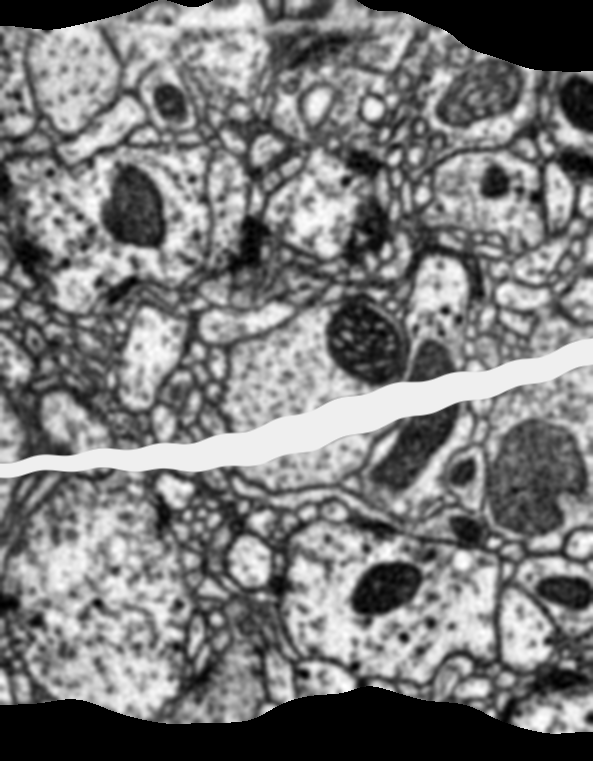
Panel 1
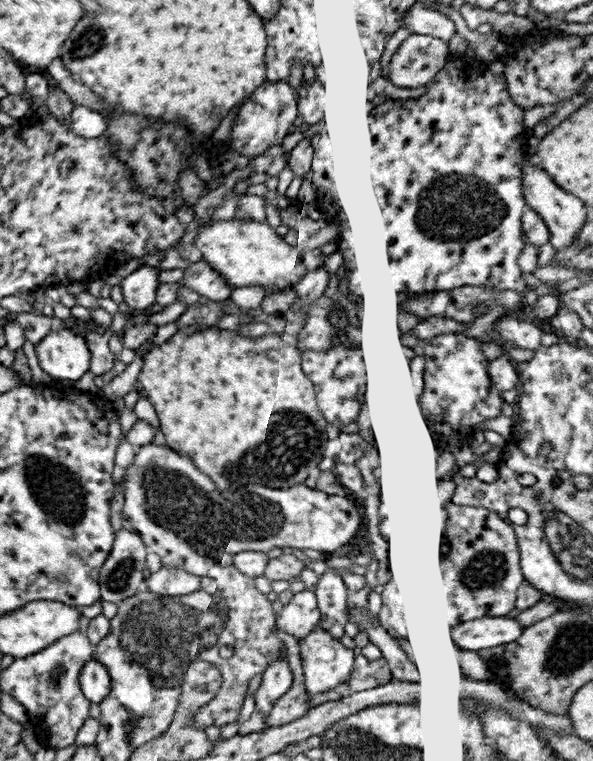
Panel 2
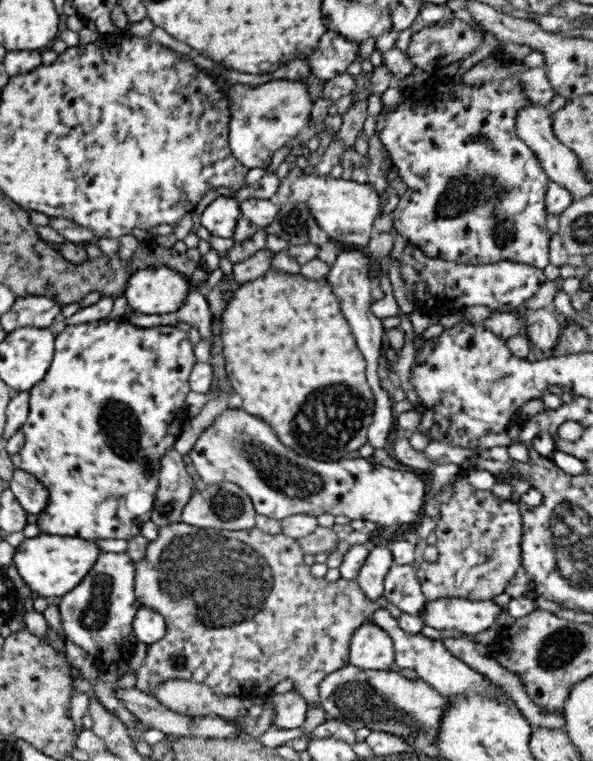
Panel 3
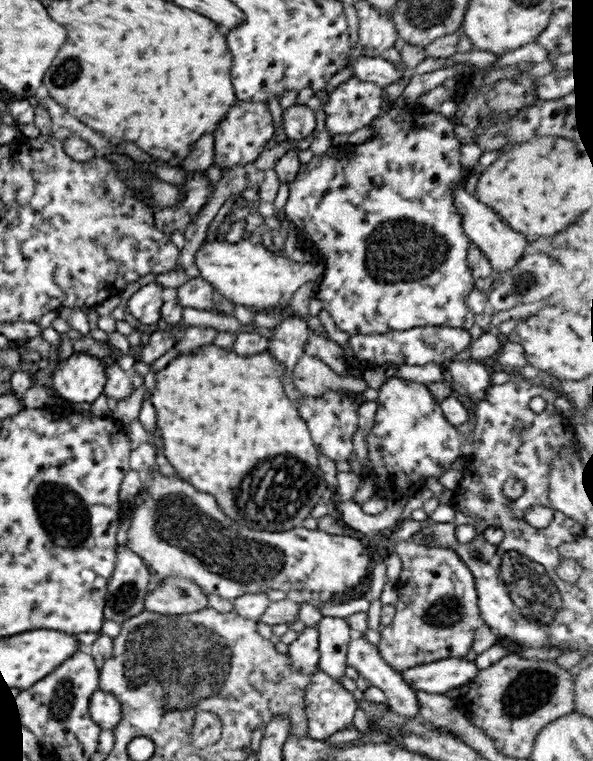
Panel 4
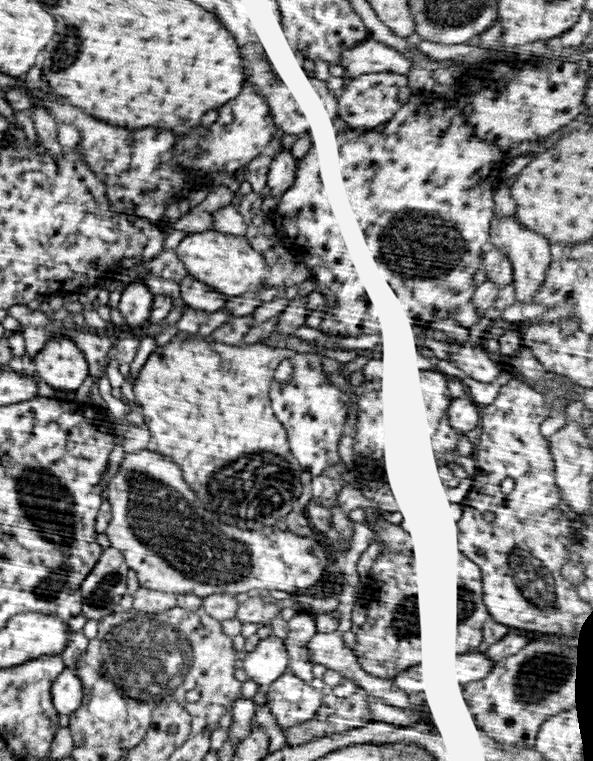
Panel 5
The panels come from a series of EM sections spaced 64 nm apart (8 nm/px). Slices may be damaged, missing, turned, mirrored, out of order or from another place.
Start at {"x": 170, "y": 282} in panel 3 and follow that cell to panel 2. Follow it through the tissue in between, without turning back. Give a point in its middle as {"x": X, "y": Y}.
{"x": 62, "y": 356}

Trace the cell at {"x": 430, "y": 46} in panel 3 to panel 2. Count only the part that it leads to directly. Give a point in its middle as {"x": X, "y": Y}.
{"x": 420, "y": 58}

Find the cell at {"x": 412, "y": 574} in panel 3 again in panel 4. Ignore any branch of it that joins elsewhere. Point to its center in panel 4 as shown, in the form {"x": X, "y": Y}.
{"x": 401, "y": 699}

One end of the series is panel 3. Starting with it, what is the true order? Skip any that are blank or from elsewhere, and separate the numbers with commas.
3, 1, 4, 2, 5

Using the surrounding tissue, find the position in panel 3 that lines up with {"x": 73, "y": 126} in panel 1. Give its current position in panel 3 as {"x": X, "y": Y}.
{"x": 562, "y": 132}

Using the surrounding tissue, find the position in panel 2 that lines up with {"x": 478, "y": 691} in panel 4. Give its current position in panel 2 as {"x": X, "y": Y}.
{"x": 517, "y": 651}

